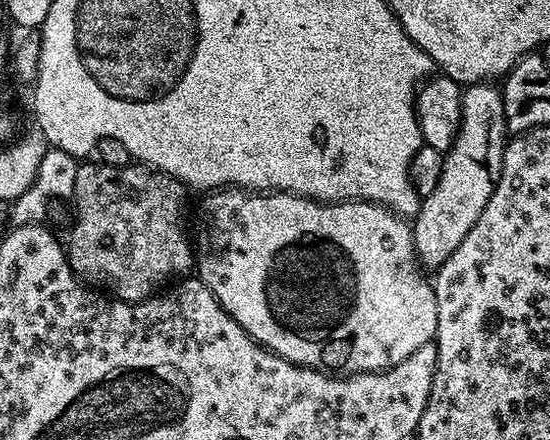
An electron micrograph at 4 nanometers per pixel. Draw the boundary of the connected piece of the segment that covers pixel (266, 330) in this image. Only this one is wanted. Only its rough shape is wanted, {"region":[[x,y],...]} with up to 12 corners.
{"region":[[212,189],[194,272],[258,345],[335,375],[434,341],[386,205]]}

